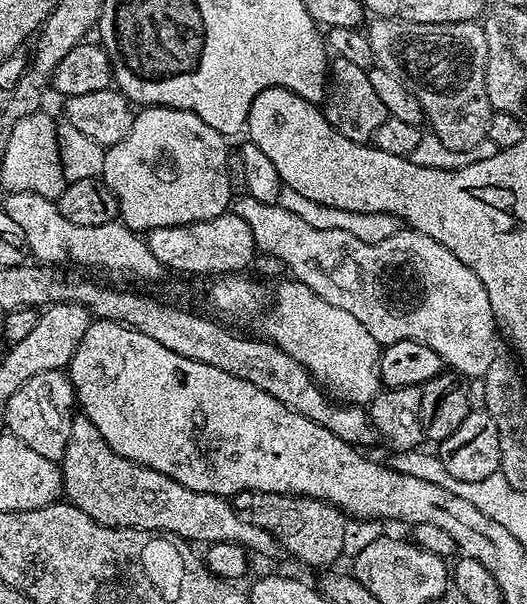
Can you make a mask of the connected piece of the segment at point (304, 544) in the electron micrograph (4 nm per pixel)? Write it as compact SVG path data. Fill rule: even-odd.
M255 490L244 491L242 496L233 497L230 503L246 521L265 529L276 538L284 552L293 554L298 561L308 566L332 568L336 561L345 557L342 544L348 518L339 506L323 502L320 498L262 494Z

